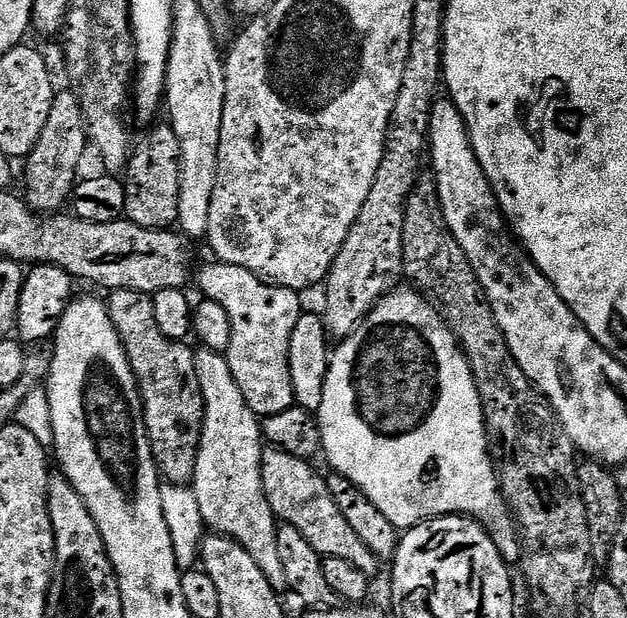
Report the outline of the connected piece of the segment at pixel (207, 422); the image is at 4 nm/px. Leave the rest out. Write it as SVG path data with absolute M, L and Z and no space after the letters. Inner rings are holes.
M200 349L195 356L195 367L203 397L203 435L193 489L197 504L201 504L203 521L215 529L212 531L216 535L226 536L245 548L257 568L265 572L265 580L269 580L273 589L286 591L285 568L281 568L281 556L277 556L277 519L263 491L265 439L261 419L245 404L224 355Z

